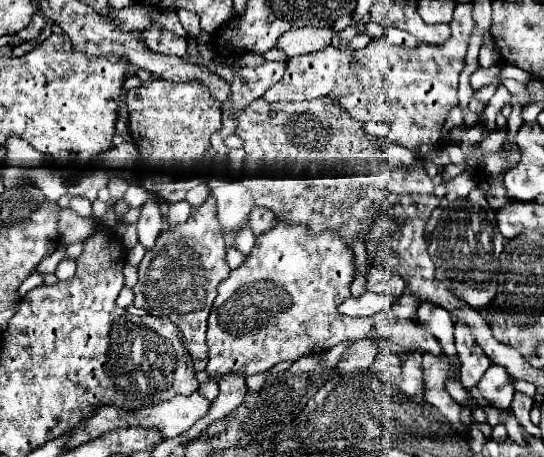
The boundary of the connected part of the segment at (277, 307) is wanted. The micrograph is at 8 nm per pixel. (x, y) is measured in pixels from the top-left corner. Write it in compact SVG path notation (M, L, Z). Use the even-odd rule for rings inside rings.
M277 222L271 230L257 236L253 250L245 256L243 264L231 270L229 278L217 286L217 298L209 314L207 344L209 362L207 376L219 380L225 374L261 374L271 370L279 362L295 362L305 354L321 354L347 340L363 338L387 338L399 340L399 330L385 312L371 318L343 316L337 306L351 296L349 286L353 282L353 252L337 238L337 234L321 234L321 238L309 238L301 226L285 226Z

